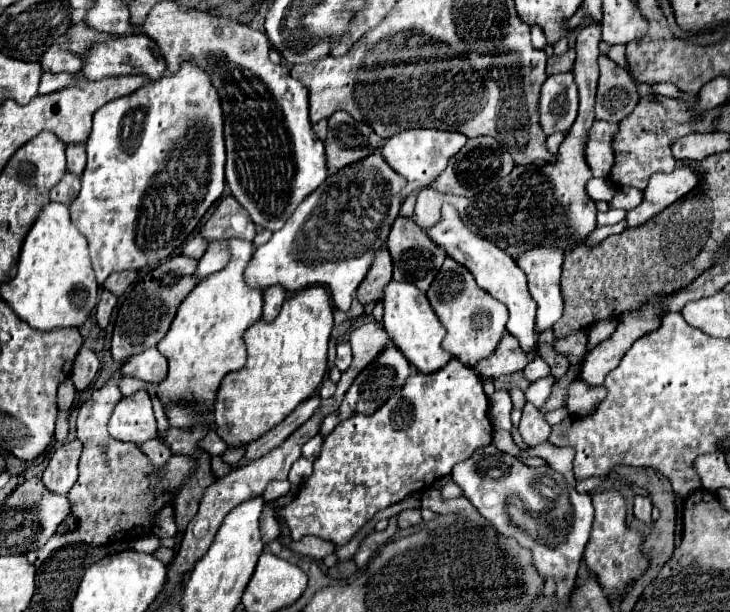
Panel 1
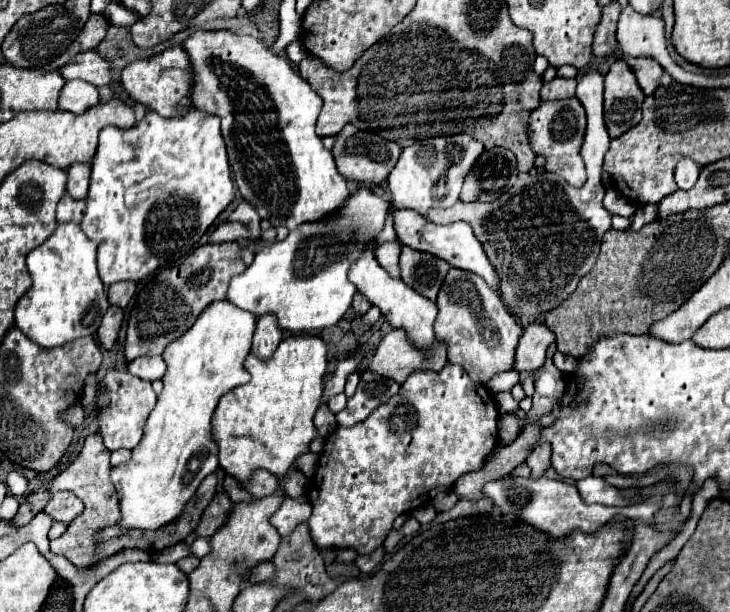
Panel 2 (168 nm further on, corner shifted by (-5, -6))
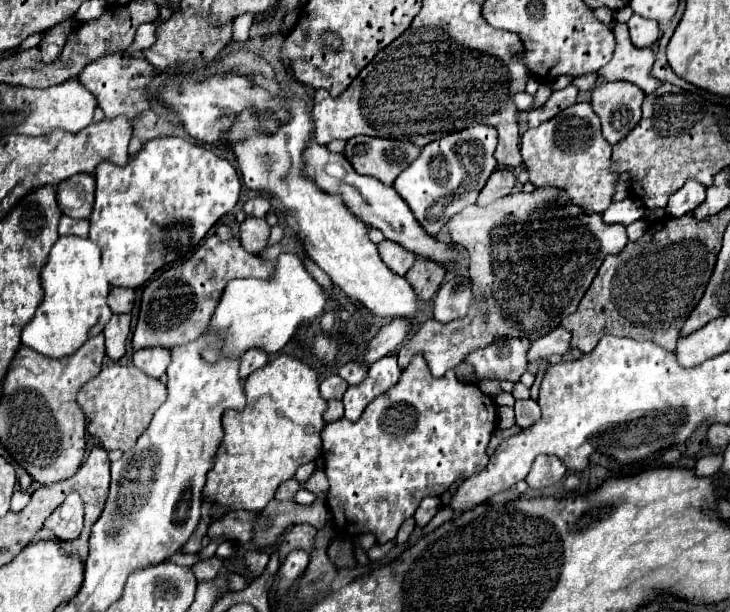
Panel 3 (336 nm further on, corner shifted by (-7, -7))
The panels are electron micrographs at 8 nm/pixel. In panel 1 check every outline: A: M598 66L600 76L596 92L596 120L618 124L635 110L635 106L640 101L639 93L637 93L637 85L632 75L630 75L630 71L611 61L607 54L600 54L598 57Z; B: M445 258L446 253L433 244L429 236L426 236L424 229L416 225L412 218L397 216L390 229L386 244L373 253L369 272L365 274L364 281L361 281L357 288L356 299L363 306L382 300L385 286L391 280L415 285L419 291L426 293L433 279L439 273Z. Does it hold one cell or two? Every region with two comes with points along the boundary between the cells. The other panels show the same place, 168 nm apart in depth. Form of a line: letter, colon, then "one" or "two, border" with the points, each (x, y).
A: one
B: two, border (386, 244), (385, 246), (391, 257), (392, 279)

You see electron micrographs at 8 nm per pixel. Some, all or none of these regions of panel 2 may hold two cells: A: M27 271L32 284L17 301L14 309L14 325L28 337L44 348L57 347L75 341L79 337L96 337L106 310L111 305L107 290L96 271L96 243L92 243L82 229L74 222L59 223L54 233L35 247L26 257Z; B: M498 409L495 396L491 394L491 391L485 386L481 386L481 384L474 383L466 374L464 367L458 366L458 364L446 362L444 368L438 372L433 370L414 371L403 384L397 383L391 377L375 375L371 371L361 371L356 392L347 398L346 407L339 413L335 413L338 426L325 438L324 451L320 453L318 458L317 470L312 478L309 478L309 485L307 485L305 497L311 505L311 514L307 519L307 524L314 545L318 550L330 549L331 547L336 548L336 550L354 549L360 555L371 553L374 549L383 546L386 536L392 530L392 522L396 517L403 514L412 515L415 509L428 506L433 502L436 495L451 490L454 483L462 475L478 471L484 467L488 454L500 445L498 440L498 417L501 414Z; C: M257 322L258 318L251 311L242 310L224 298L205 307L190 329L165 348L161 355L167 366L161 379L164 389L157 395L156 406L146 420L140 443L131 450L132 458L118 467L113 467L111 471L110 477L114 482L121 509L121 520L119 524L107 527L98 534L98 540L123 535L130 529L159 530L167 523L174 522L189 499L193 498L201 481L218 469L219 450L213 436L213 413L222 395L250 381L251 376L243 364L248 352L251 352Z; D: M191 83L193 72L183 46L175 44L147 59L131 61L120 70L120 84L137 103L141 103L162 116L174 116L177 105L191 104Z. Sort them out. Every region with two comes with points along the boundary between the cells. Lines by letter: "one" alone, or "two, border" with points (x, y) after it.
A: one
B: two, border (401, 384), (395, 394), (378, 406), (365, 419), (352, 426), (338, 426)
C: one
D: one

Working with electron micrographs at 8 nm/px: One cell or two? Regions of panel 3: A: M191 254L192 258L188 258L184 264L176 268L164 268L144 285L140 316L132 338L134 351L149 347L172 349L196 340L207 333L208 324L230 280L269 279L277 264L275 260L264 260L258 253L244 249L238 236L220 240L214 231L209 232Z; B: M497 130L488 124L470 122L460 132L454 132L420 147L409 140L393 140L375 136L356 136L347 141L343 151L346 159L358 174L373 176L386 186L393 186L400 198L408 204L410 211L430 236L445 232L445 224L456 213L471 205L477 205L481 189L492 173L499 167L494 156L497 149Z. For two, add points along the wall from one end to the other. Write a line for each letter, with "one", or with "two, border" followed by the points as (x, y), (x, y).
A: one
B: two, border (423, 147), (419, 155), (395, 178), (393, 185)

